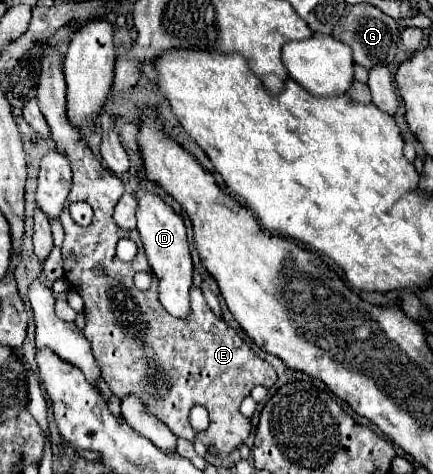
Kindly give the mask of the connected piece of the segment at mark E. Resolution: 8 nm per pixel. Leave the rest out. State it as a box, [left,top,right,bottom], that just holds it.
[38,50,276,454]

